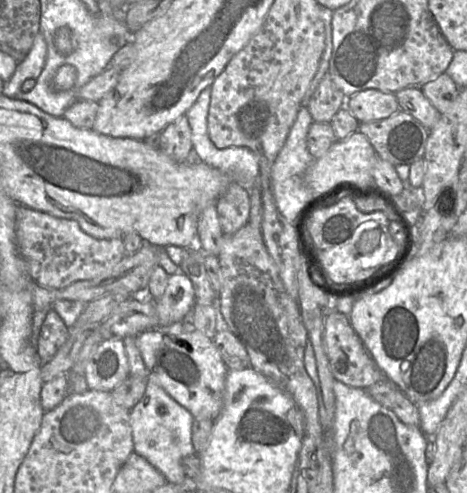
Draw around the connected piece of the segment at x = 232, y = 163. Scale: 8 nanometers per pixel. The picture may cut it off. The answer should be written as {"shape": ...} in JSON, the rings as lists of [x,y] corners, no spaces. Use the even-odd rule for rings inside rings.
{"shape":[[[211,87],[205,88],[198,99],[187,111],[186,116],[192,132],[193,153],[198,160],[229,175],[233,181],[238,182],[250,190],[257,184],[259,175],[259,161],[255,153],[247,147],[217,148],[211,141],[208,133],[208,113],[211,101]]]}

